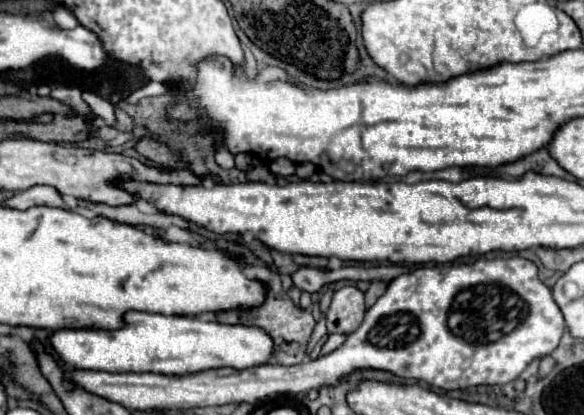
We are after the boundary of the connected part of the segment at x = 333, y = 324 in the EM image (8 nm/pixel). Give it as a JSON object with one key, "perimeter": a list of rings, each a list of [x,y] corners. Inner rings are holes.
{"perimeter":[[[341,287],[335,291],[331,307],[327,311],[327,331],[351,335],[365,317],[363,293],[357,287]]]}

